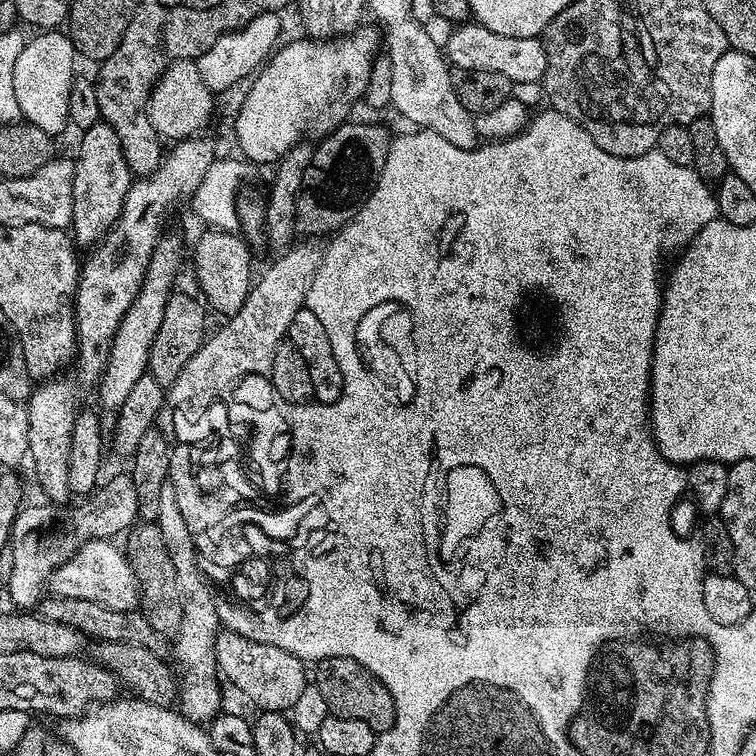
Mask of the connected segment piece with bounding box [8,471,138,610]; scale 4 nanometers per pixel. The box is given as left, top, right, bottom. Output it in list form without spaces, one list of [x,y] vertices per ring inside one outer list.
[[[124,471],[107,480],[108,477],[99,485],[99,488],[92,496],[86,501],[77,503],[80,504],[78,506],[54,507],[50,504],[45,504],[46,506],[25,505],[16,513],[10,537],[12,566],[8,578],[8,592],[17,609],[30,610],[37,607],[40,600],[43,599],[44,593],[42,593],[42,590],[46,588],[52,572],[58,566],[66,563],[86,542],[114,538],[116,534],[120,532],[121,534],[125,533],[135,525],[138,518],[138,492],[135,489],[131,473]]]

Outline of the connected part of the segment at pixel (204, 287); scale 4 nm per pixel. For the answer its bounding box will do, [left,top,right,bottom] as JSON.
[192,230,254,318]

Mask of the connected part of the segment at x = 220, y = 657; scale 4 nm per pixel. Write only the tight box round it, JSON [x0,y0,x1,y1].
[214,630,310,713]

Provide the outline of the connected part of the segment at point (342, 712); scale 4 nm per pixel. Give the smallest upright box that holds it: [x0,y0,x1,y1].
[314,656,398,734]

